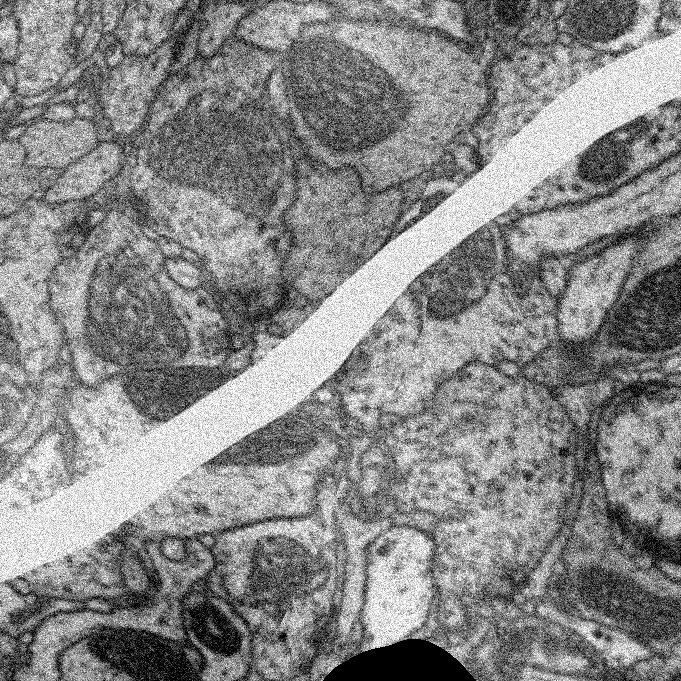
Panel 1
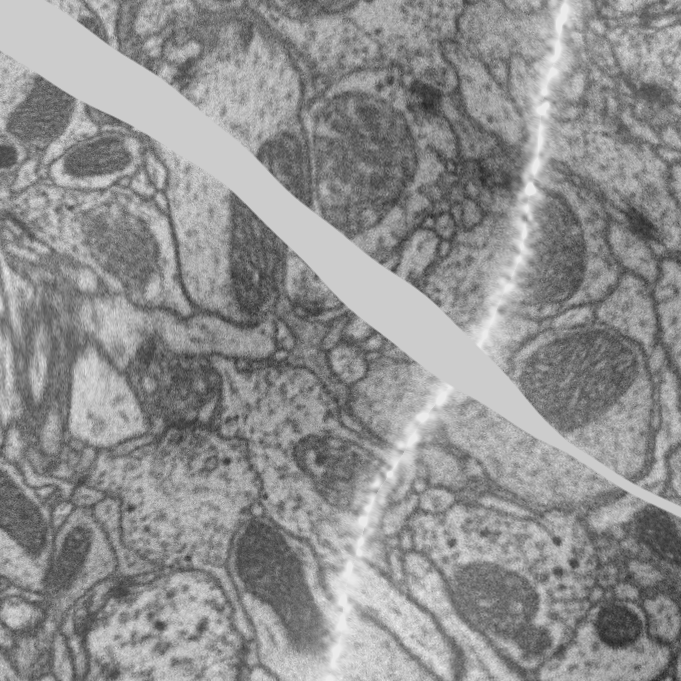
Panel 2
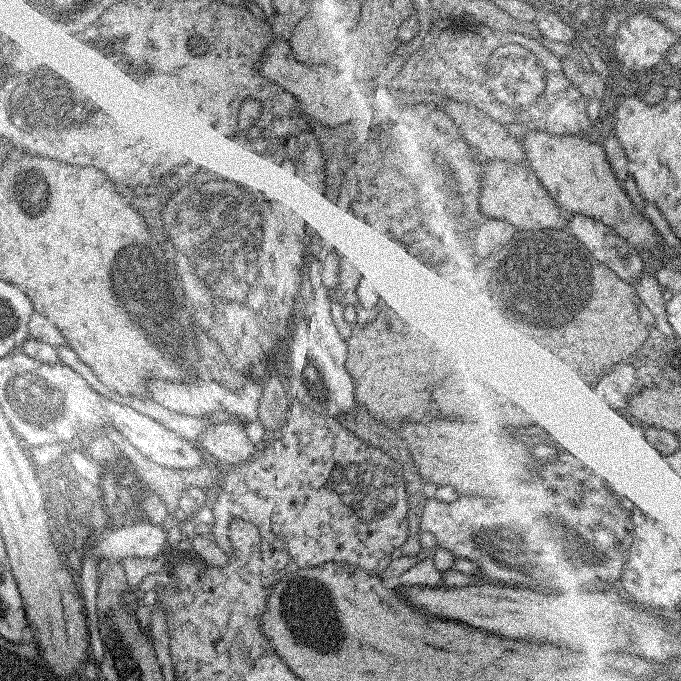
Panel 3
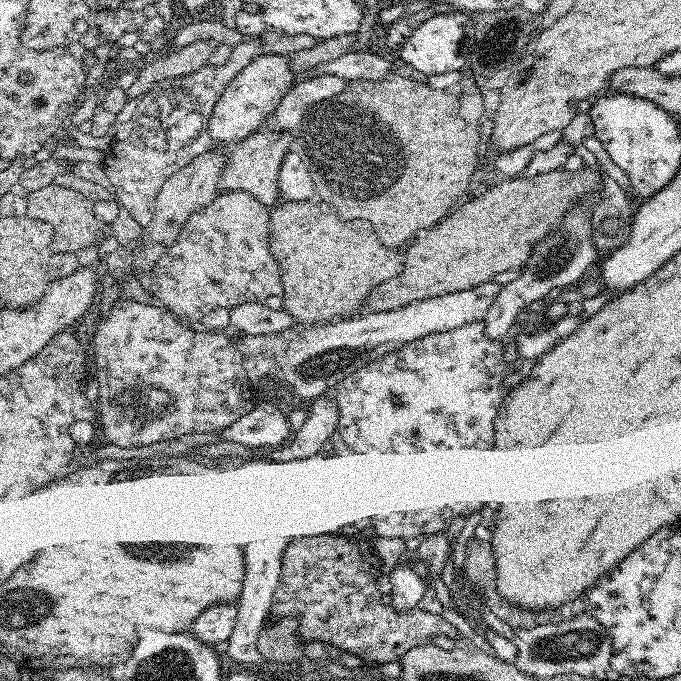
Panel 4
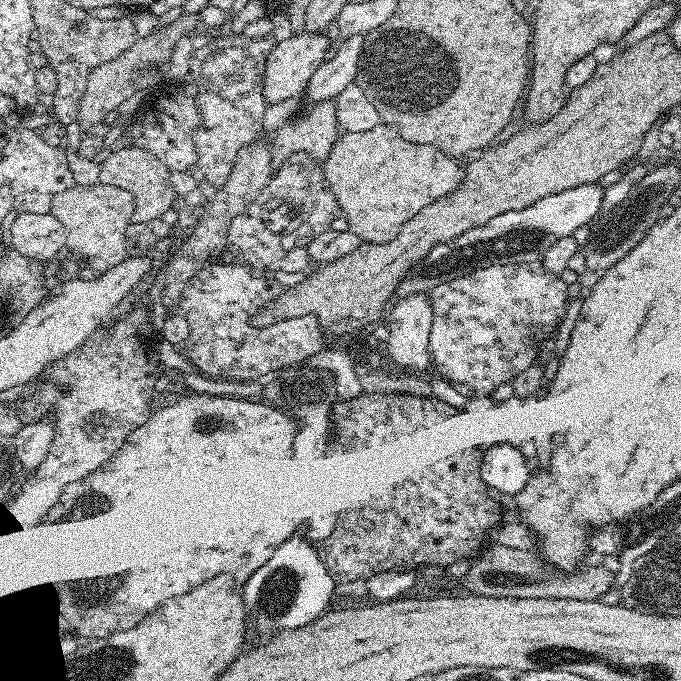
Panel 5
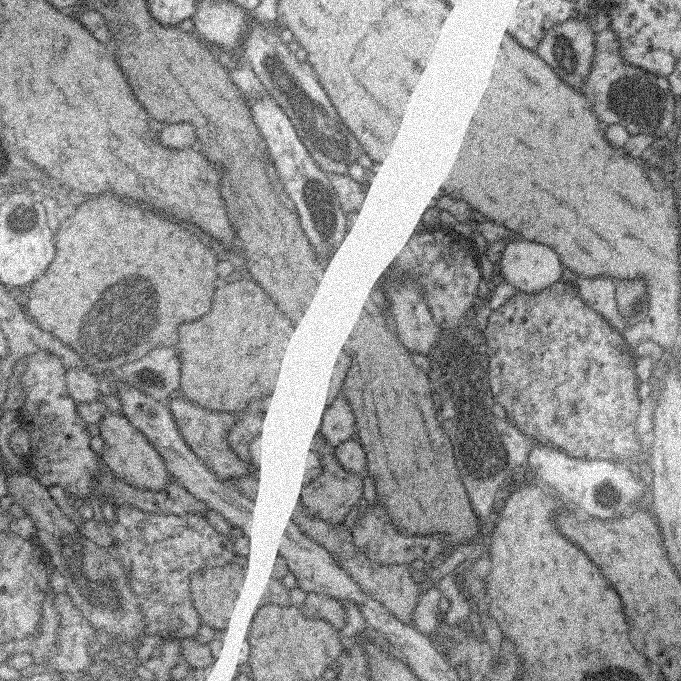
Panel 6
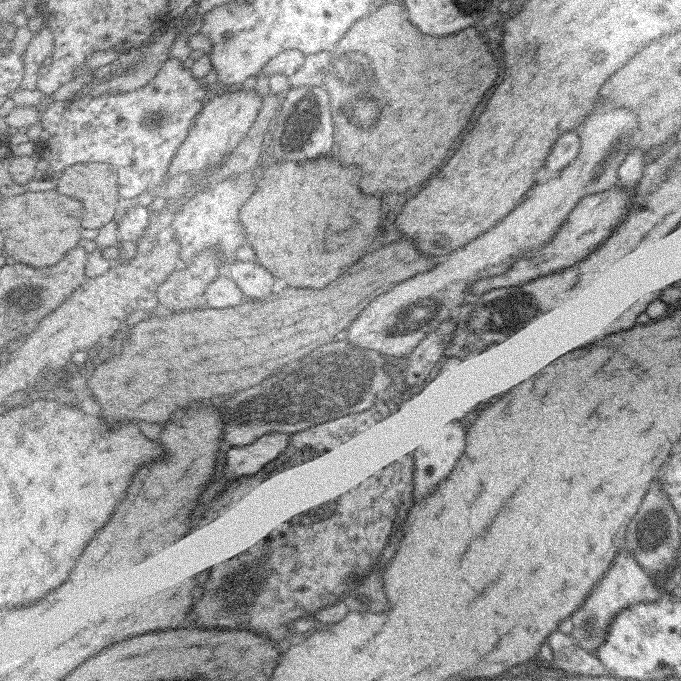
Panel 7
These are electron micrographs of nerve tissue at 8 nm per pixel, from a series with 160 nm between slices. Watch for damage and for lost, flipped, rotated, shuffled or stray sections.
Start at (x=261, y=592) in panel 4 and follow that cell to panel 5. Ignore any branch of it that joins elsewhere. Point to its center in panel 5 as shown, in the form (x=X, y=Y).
(x=385, y=586)

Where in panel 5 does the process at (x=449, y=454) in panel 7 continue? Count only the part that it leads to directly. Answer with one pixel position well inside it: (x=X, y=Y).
(x=504, y=465)

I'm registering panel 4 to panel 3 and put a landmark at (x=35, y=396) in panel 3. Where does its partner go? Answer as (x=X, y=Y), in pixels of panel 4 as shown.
(x=264, y=676)

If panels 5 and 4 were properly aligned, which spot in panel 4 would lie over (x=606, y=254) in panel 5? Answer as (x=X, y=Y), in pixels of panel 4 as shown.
(x=529, y=344)

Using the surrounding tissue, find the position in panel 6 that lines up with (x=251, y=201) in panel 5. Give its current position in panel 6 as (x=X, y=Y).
(x=250, y=482)

